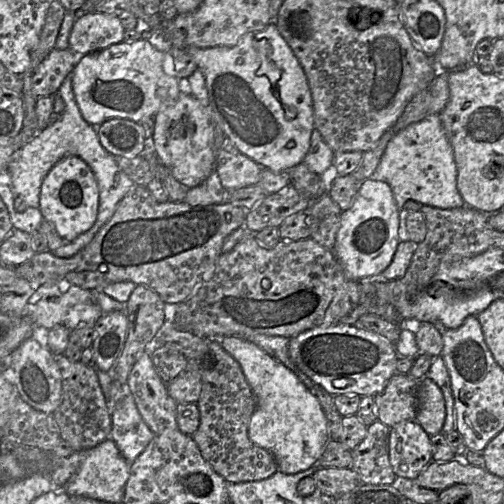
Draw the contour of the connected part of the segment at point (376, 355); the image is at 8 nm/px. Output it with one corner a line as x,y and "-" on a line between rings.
346,324
316,327
290,338
289,356
302,373
332,396
359,395
361,397
374,397
385,389
389,380
397,374
399,358
394,343
372,331

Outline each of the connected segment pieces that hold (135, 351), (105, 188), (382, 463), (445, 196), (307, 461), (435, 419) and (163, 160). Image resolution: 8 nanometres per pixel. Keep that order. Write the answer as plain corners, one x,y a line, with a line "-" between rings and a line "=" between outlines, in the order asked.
136,285
126,302
127,337
123,350
111,370
113,380
127,382
134,363
165,323
166,303
152,289
=
72,73
63,81
58,94
64,101
64,111
58,119
51,121
49,126
39,132
22,149
11,155
11,161
7,165
7,183
15,196
20,196
28,207
38,208
42,182
57,162
68,156
77,156
87,163
96,178
99,189
96,221
88,231
66,242
58,249
50,251
57,257
70,258
91,242
96,233
112,217
119,202
135,186
135,183
120,169
115,157
102,147
94,126
82,117
72,89
=
376,420
367,428
366,438
352,451
352,466
362,484
365,485
394,485
397,479
389,461
390,428
=
437,113
429,114
398,132
387,143
376,172
385,177
399,209
408,200
440,209
466,206
457,189
457,167
453,149
=
236,336
218,339
239,363
256,400
248,426
249,439
269,451
278,471
296,474
315,466
330,440
325,412
316,396
280,361
254,343
=
424,377
419,381
415,420
429,436
434,436
442,432
445,416
445,400
441,389
433,380
=
183,90
175,103
155,115
151,141
159,162
184,186
197,187
215,174
216,152
208,107
201,105
187,90

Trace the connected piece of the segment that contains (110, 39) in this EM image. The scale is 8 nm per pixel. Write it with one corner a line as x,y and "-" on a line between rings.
83,12
76,16
69,37
69,49
78,56
104,50
123,42
125,29
115,15

